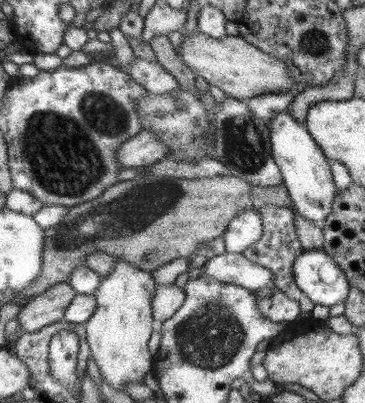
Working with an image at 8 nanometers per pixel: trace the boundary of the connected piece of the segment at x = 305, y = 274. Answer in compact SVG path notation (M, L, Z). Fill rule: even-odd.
M323 250L303 251L291 266L295 286L311 303L331 307L347 297L349 285L345 273Z

